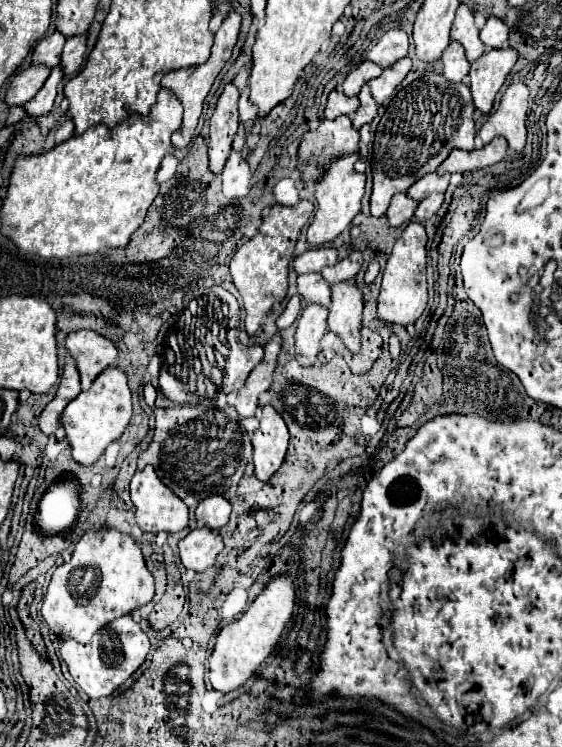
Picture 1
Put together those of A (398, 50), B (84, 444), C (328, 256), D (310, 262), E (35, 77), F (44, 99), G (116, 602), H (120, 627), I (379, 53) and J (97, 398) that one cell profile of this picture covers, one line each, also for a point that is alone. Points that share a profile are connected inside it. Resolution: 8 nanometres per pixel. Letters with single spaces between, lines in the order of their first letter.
A I
B J
C D
E
F
G
H

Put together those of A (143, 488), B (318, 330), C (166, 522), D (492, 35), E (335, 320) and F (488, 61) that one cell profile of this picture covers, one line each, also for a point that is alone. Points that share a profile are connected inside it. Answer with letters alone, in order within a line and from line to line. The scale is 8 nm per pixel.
A C
B
D
E
F

